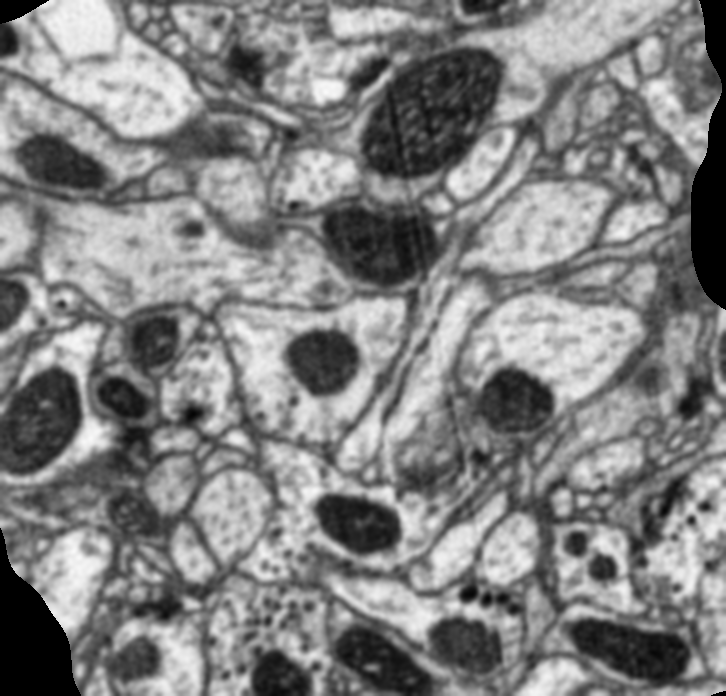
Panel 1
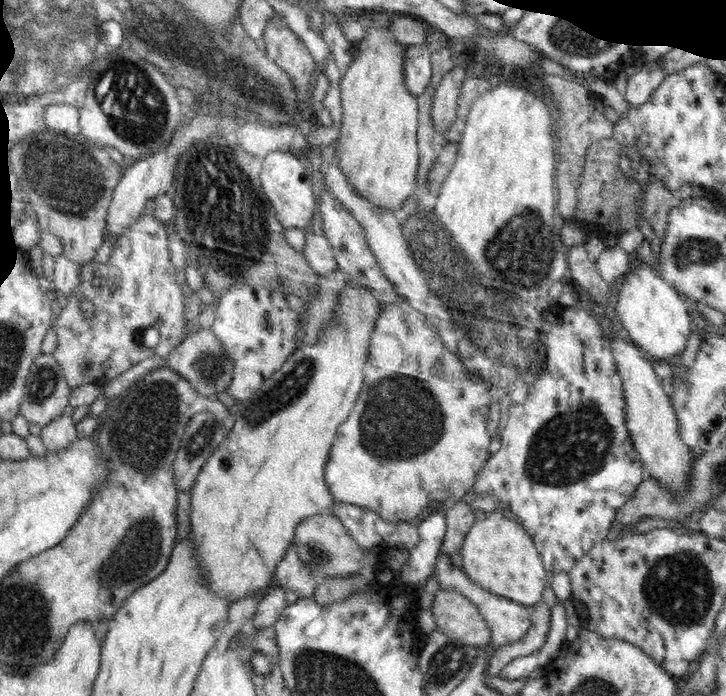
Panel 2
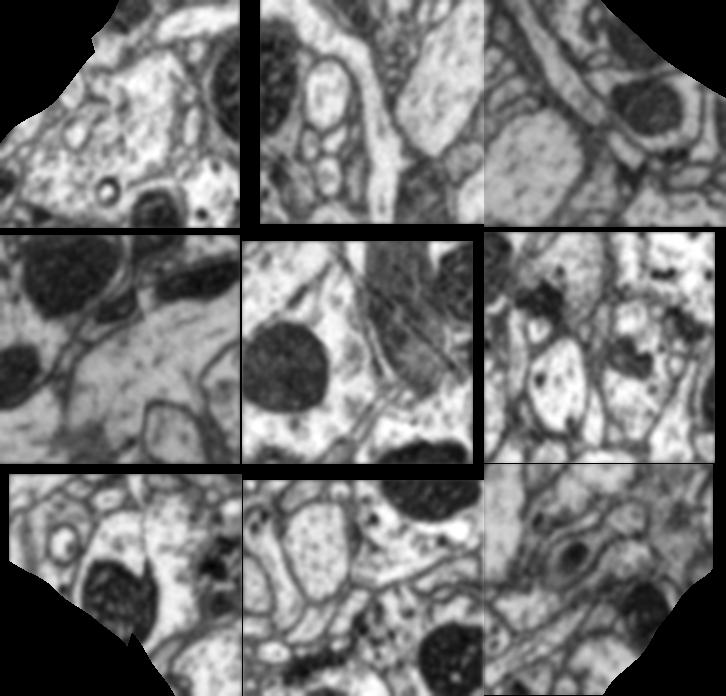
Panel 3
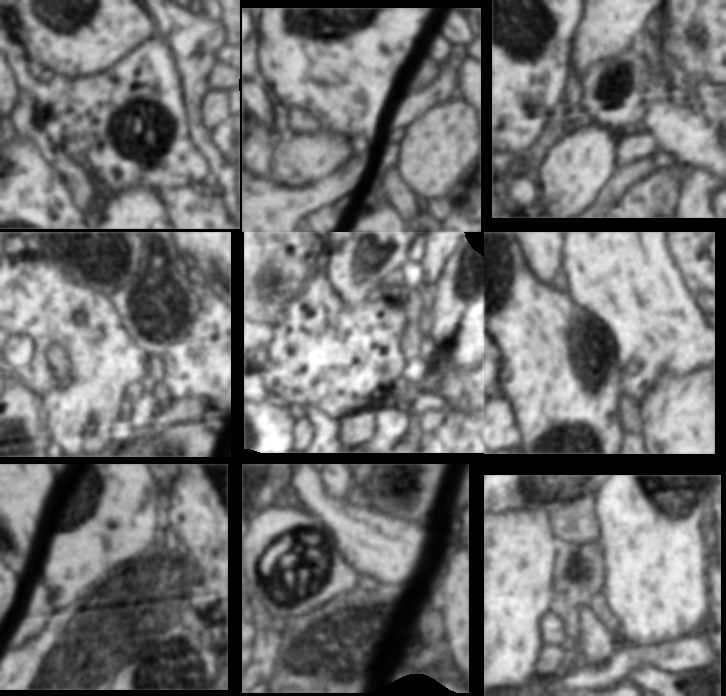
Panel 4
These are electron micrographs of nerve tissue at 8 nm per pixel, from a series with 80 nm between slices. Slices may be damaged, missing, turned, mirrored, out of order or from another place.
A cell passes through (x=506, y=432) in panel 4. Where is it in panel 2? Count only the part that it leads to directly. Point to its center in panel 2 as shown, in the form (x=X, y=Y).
(x=56, y=435)

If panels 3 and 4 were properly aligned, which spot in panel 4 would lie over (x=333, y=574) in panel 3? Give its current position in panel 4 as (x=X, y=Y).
(x=467, y=135)

